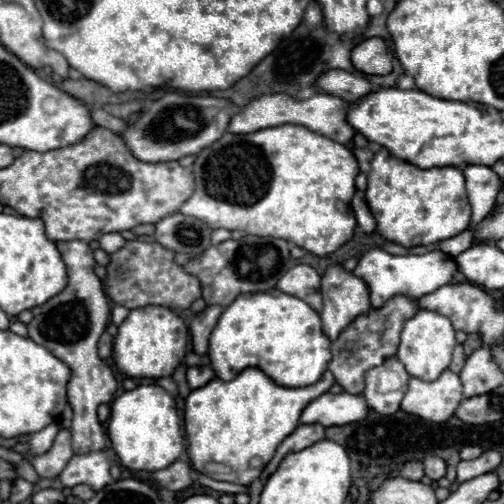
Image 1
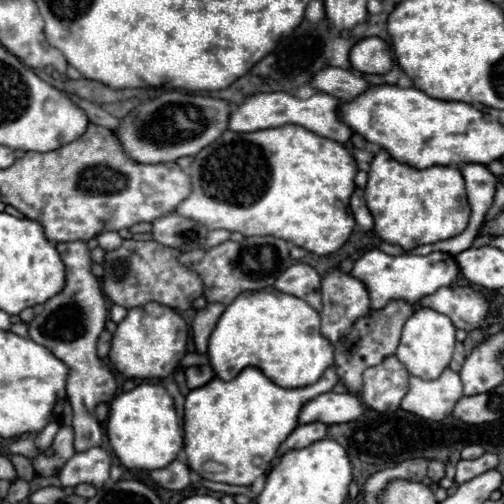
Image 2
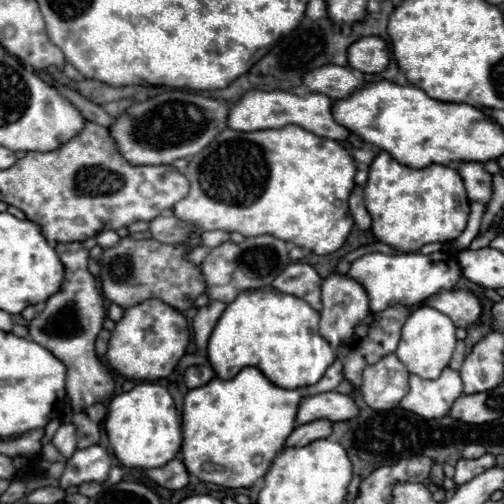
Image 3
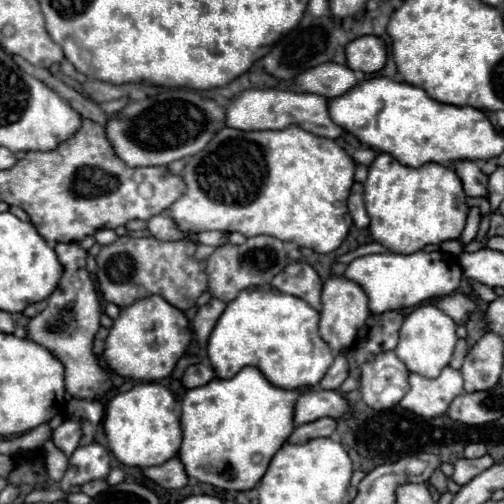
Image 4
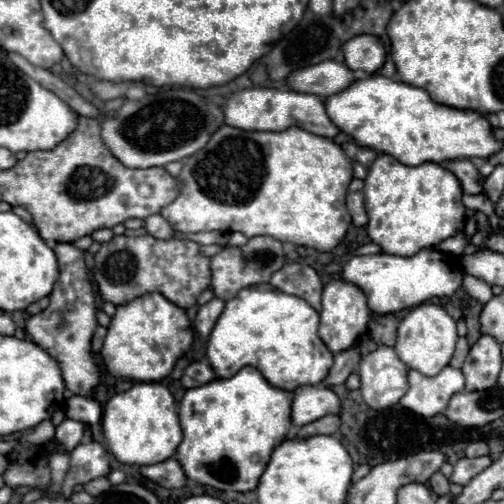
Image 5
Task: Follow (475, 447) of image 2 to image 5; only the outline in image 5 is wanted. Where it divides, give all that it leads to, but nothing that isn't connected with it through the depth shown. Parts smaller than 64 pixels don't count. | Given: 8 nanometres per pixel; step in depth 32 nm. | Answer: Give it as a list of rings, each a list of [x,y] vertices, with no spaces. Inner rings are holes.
[[[470,442],[465,450],[465,456],[468,458],[476,458],[476,456],[484,456],[488,454],[488,444],[486,442]]]

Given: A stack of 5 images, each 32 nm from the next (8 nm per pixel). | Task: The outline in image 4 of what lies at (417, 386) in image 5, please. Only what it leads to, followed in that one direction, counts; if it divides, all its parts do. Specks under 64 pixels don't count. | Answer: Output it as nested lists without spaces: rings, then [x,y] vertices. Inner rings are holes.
[[[446,366],[438,378],[424,378],[416,372],[410,372],[410,390],[400,400],[400,406],[416,412],[424,418],[442,416],[448,410],[448,404],[464,392],[464,380],[460,370]]]

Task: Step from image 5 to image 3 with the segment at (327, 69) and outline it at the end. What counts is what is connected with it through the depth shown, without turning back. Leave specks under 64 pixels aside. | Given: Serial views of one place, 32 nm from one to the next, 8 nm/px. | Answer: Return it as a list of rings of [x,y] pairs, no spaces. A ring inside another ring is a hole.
[[[326,64],[308,72],[304,76],[304,84],[310,92],[318,92],[338,100],[356,92],[364,82],[348,66]]]

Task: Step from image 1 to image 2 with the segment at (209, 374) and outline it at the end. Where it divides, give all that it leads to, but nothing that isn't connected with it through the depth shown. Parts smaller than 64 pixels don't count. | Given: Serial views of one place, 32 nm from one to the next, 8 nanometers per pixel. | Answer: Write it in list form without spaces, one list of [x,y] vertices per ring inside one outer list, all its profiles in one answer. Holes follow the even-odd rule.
[[[192,366],[192,368],[186,368],[184,376],[186,376],[188,388],[200,388],[200,386],[204,386],[208,380],[214,378],[214,372],[212,372],[210,366]]]

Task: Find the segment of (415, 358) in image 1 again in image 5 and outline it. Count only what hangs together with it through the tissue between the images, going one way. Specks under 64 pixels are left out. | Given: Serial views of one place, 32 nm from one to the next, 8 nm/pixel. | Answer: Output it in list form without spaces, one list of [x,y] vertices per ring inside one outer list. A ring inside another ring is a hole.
[[[420,304],[412,308],[400,322],[396,330],[396,344],[394,350],[400,356],[400,360],[408,366],[414,368],[426,376],[436,376],[444,366],[448,366],[454,346],[456,346],[458,334],[456,334],[456,320],[444,310],[440,304]]]

